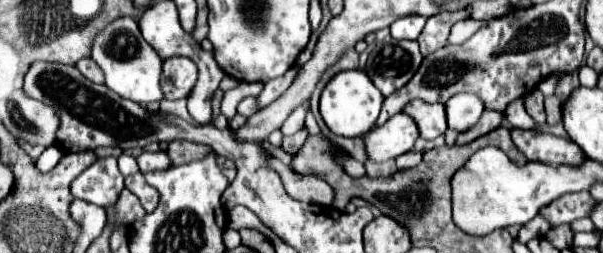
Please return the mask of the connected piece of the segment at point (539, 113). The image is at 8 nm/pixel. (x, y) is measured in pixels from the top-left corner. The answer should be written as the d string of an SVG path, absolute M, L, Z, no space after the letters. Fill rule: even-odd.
M533 89L529 95L525 95L525 109L535 119L537 125L545 125L545 105L543 105L543 93L539 89Z

